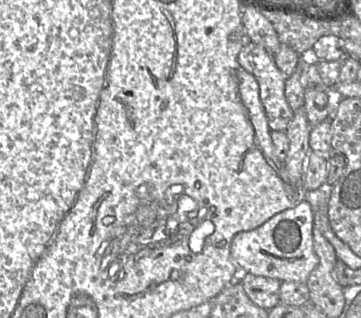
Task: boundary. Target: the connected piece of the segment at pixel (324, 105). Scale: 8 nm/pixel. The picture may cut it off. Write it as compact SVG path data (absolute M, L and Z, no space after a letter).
M306 88L303 108L311 125L317 125L326 119L334 119L337 105L342 98L335 89L321 91Z

